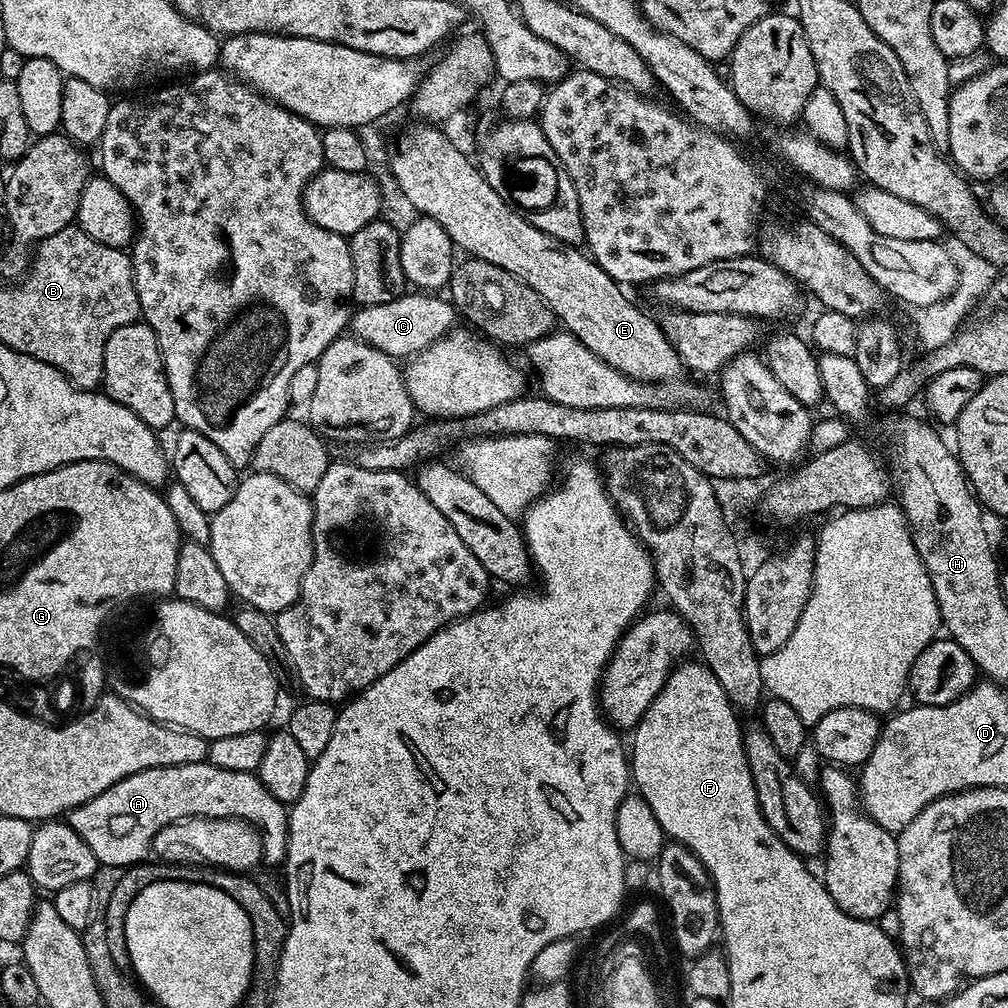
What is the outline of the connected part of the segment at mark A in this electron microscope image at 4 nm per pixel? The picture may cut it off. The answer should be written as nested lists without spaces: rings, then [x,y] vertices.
[[[205,762],[130,774],[122,782],[114,782],[110,790],[102,790],[98,798],[90,798],[82,807],[73,808],[67,813],[66,823],[94,850],[96,861],[123,870],[145,863],[152,852],[155,835],[171,823],[192,816],[240,819],[252,824],[263,836],[263,863],[283,865],[288,854],[288,813],[286,805],[266,790],[256,772],[222,770]]]

